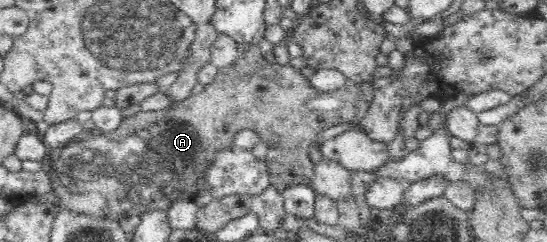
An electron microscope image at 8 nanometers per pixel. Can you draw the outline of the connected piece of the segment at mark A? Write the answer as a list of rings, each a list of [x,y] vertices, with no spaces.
[[[238,43],[236,62],[232,62],[230,66],[224,66],[224,68],[218,69],[216,78],[214,78],[210,84],[204,86],[204,90],[202,90],[200,94],[192,95],[183,103],[174,103],[170,108],[166,108],[166,110],[152,110],[152,112],[143,112],[140,110],[136,116],[122,123],[113,134],[95,130],[95,123],[90,119],[83,124],[84,131],[79,134],[76,139],[70,141],[63,147],[52,149],[42,161],[42,168],[49,174],[49,177],[53,181],[53,194],[60,199],[60,203],[62,203],[59,205],[60,207],[68,208],[68,210],[74,211],[75,213],[100,216],[106,219],[111,218],[116,221],[127,215],[140,215],[148,208],[168,209],[169,206],[176,201],[194,199],[194,197],[203,190],[203,185],[207,184],[205,175],[207,174],[206,172],[208,172],[208,168],[212,166],[212,162],[216,160],[216,156],[218,156],[222,150],[235,147],[236,134],[247,129],[256,133],[262,142],[266,144],[268,151],[264,161],[267,164],[271,186],[283,192],[288,186],[292,186],[292,184],[309,184],[309,186],[311,186],[310,180],[313,178],[313,167],[315,164],[312,163],[308,155],[310,144],[316,140],[320,132],[339,124],[354,123],[357,130],[360,130],[359,123],[362,118],[366,116],[372,98],[374,98],[374,88],[369,82],[349,82],[338,90],[321,92],[319,88],[312,86],[310,80],[308,80],[306,76],[302,76],[301,72],[296,70],[296,68],[292,68],[292,66],[288,64],[282,66],[282,64],[278,64],[278,62],[272,60],[271,57],[264,56],[259,50],[258,45]]]

